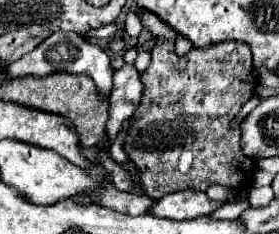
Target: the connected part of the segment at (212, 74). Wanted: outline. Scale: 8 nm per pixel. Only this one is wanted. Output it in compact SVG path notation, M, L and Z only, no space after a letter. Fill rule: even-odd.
M157 37L151 55L151 65L141 73L141 83L145 85L143 97L133 113L135 121L129 125L127 137L123 141L127 157L137 167L141 191L151 199L161 199L163 195L181 189L205 191L213 183L235 191L249 189L253 177L253 159L241 151L241 127L229 129L229 123L235 119L241 105L251 99L251 91L257 85L255 75L251 73L251 49L239 41L227 41L203 49L191 49L185 57L179 57L175 53L173 41ZM185 149L193 151L193 161L179 159L179 153Z

